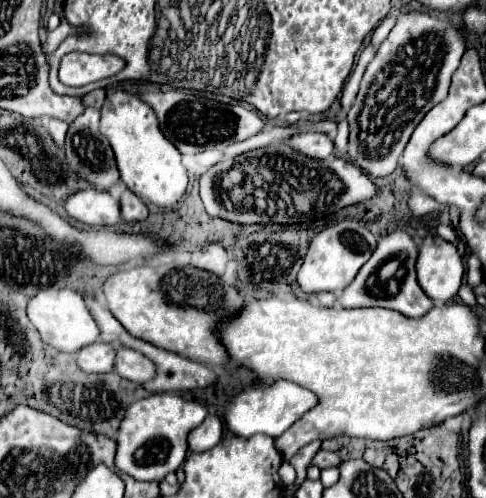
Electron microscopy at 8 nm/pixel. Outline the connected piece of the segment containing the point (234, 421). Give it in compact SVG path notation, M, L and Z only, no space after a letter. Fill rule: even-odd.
M279 380L273 386L267 386L265 390L261 386L247 386L243 392L233 396L225 408L223 408L223 422L227 430L235 436L249 438L253 434L265 434L271 438L281 436L295 420L299 420L307 410L311 410L317 404L317 396L313 392L293 384ZM279 430L279 432L273 432Z

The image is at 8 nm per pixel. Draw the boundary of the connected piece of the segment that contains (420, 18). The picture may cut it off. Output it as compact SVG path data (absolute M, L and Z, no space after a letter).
M427 8L411 10L399 16L395 28L379 46L375 60L367 66L355 104L351 106L347 114L349 128L351 128L351 136L349 136L351 162L359 164L373 178L387 176L395 170L405 144L409 142L413 134L413 128L423 120L423 116L435 104L439 104L447 96L451 76L457 70L459 60L465 52L465 36L467 32L463 28L453 26L445 16L439 16L437 12L431 12Z

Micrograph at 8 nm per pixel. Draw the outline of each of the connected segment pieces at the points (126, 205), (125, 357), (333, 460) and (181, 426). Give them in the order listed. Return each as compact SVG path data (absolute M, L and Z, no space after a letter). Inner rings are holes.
M125 190L125 192L121 194L119 204L121 204L121 218L123 218L125 222L141 222L141 220L145 220L147 214L149 214L147 206L145 206L133 192L129 192L129 190Z
M117 346L117 360L115 360L115 372L127 380L145 384L147 380L153 378L155 364L143 356L141 352L127 348L127 346Z
M319 450L319 452L315 454L315 458L313 458L311 464L319 466L319 468L329 468L329 466L337 466L337 468L339 468L339 464L343 464L343 460L341 460L341 456L337 456L335 452Z
M153 394L149 398L133 402L119 428L115 464L121 472L135 480L157 480L161 482L169 472L175 472L187 456L187 432L197 428L209 408L203 400L183 398L181 394Z

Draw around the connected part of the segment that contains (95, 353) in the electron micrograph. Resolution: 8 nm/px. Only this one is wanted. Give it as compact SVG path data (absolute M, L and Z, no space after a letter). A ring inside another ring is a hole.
M93 342L87 344L85 350L75 354L77 366L83 372L109 372L113 370L113 360L115 360L115 348L113 344L103 344L103 342Z

